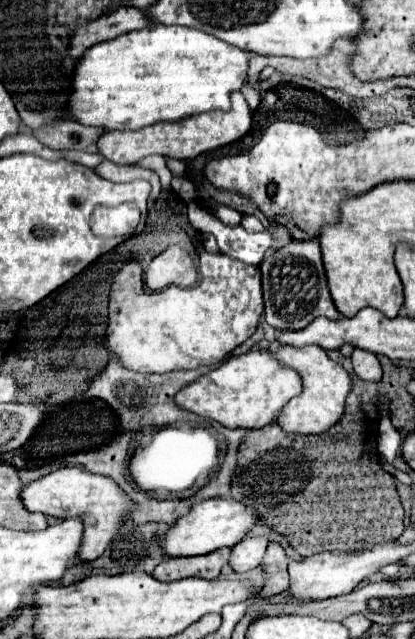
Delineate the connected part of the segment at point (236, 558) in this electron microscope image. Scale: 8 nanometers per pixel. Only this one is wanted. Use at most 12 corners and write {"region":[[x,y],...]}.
{"region":[[243,538],[231,548],[229,566],[245,574],[261,564],[265,538]]}

